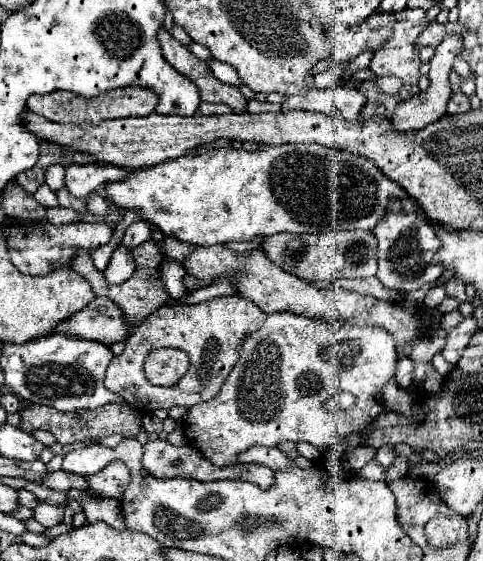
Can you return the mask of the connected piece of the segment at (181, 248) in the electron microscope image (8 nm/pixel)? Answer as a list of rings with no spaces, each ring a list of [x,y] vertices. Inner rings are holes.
[[[164,237],[162,249],[170,259],[182,263],[186,259],[186,255],[192,251],[192,245],[182,245],[182,241],[174,241],[174,237]]]

